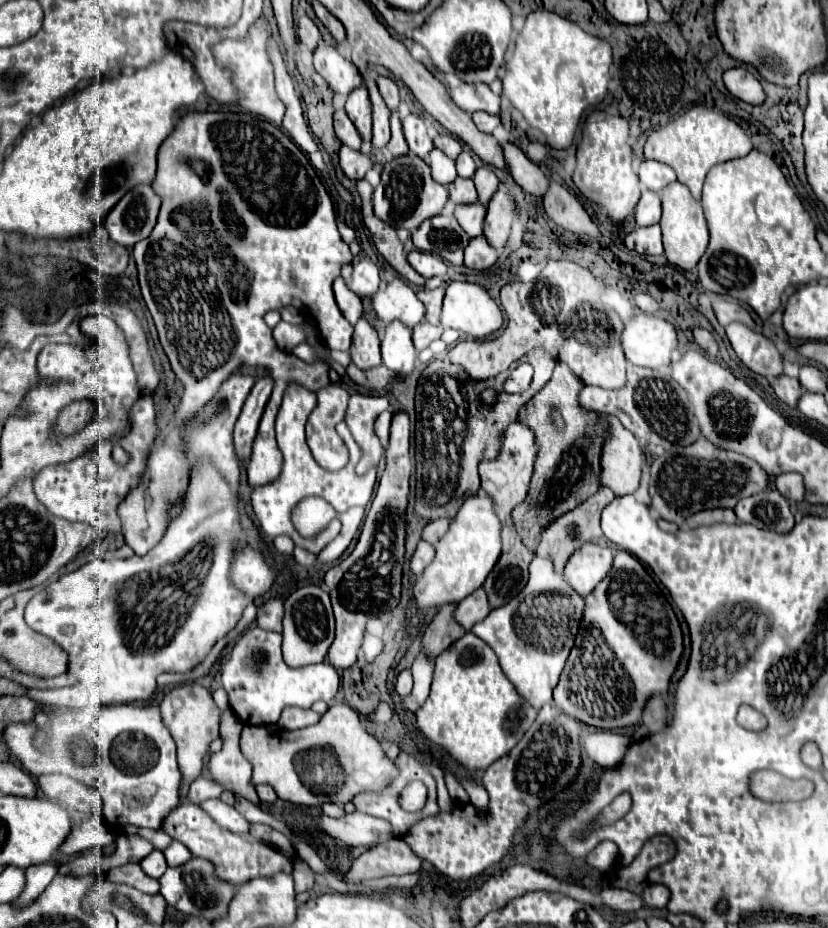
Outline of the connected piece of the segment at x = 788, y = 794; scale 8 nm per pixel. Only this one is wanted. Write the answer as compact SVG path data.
M758 770L750 776L752 796L766 802L782 800L804 800L812 794L810 780L790 780L772 770Z

